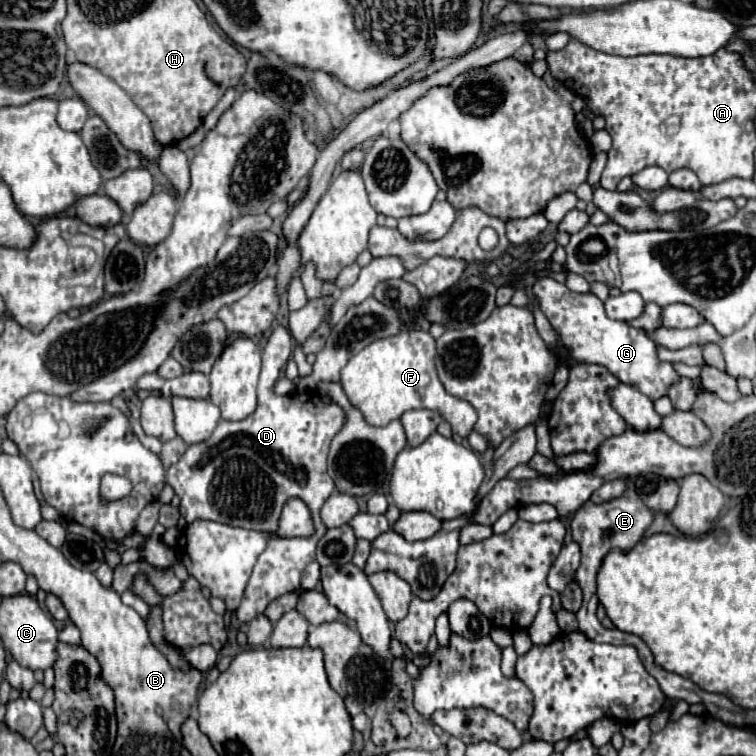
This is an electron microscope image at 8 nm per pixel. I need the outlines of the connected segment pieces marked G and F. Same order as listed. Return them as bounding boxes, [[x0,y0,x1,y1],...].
[[533,276,679,400],[340,330,477,436]]

